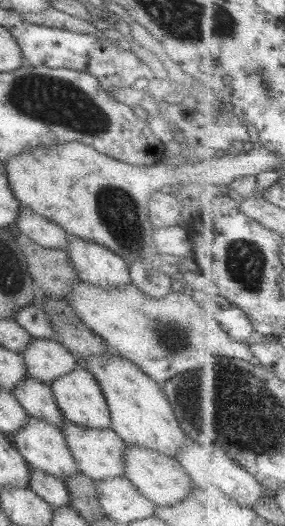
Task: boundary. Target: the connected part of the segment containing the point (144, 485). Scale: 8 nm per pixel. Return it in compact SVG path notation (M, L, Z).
M127 444L123 451L123 477L127 477L131 484L154 506L171 506L183 500L195 487L189 475L183 470L174 457L159 454L147 448Z

